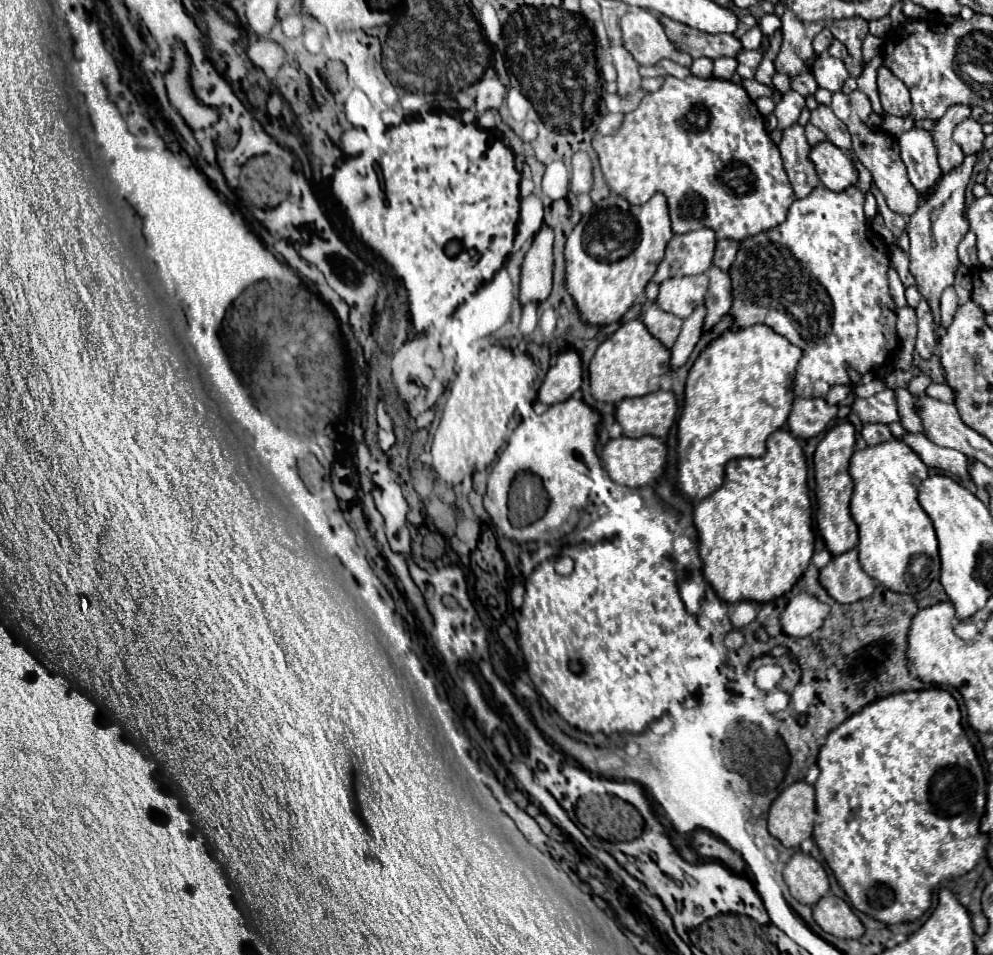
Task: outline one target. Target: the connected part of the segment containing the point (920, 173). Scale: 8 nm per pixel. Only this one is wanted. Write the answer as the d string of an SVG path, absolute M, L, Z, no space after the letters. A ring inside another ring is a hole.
M913 128L899 136L901 158L907 166L909 180L919 192L919 196L931 198L937 184L943 178L943 170L937 162L937 148L933 146L933 138L923 128Z

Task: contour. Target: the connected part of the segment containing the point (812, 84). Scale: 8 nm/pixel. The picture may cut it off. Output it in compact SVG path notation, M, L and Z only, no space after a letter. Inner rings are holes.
M799 74L795 78L791 78L791 88L795 92L799 92L801 96L815 96L815 92L819 90L817 86L817 80L813 78L813 74Z

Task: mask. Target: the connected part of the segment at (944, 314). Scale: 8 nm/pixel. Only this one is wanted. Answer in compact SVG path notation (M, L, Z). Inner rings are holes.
M951 286L951 288L947 288L947 290L943 292L943 296L941 296L941 326L943 326L943 328L947 328L947 326L951 324L955 312L957 312L957 306L959 306L957 294L955 294L955 288Z

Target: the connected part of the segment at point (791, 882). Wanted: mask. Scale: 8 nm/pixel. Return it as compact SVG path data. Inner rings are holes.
M795 852L783 870L791 896L801 904L815 904L829 892L829 878L823 866L809 854Z

